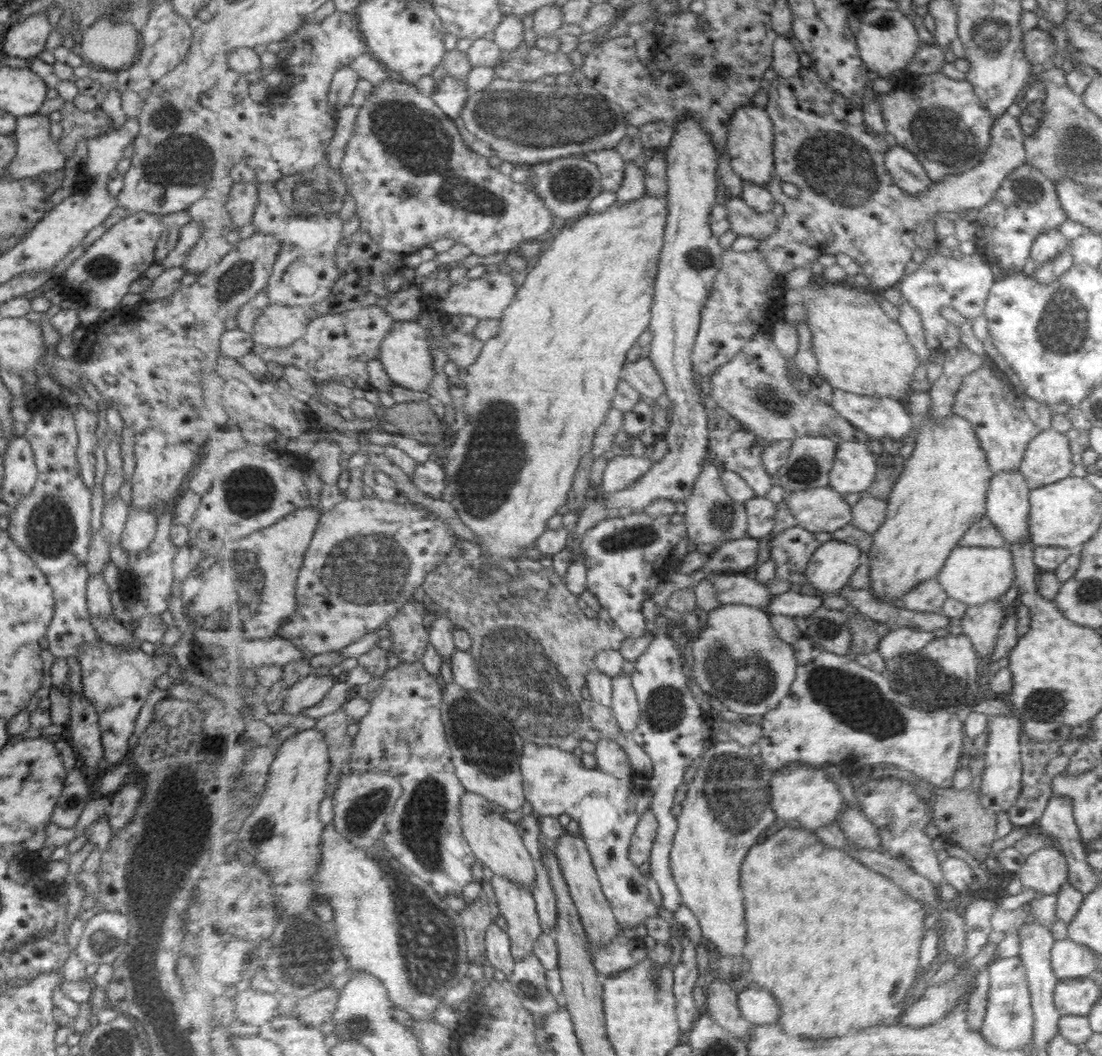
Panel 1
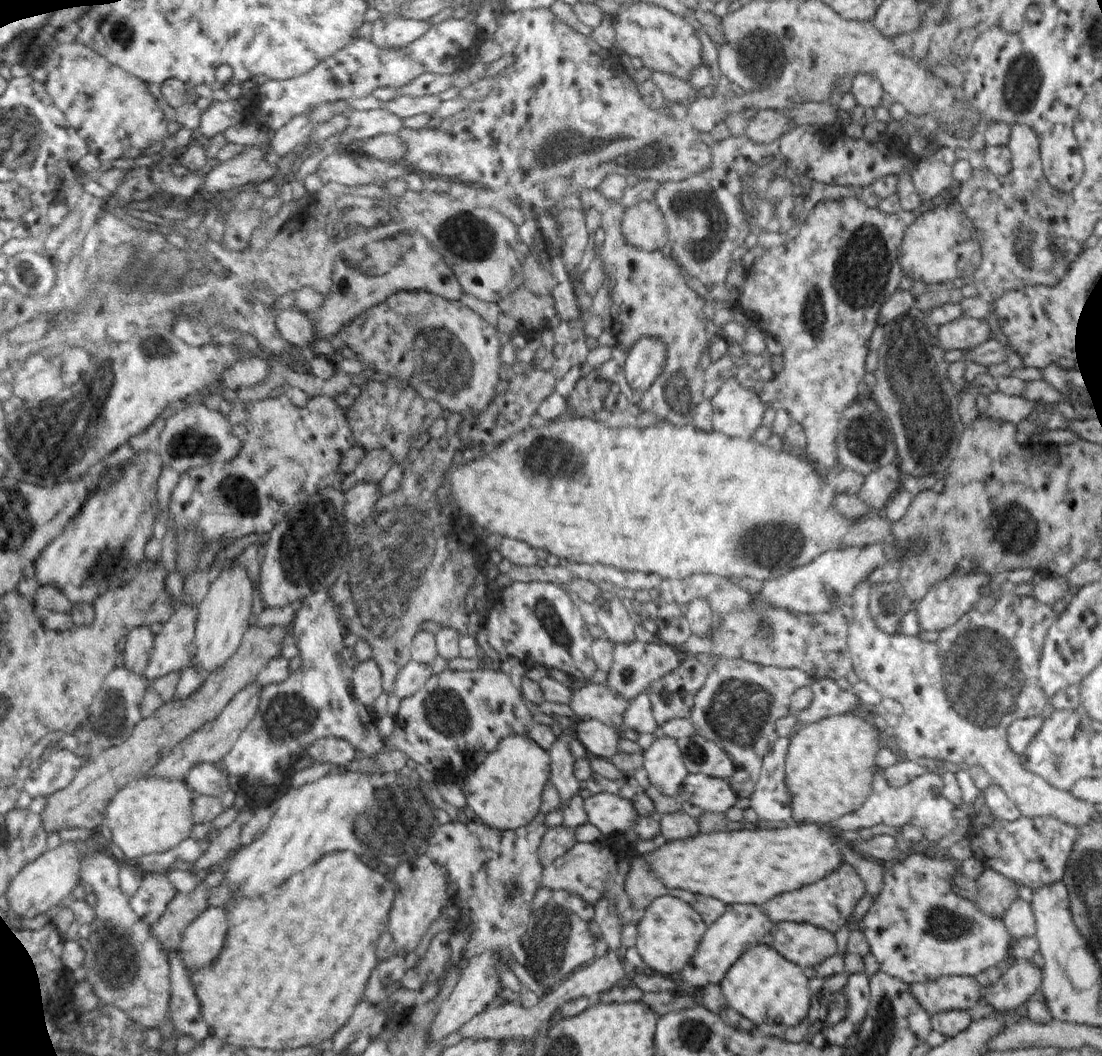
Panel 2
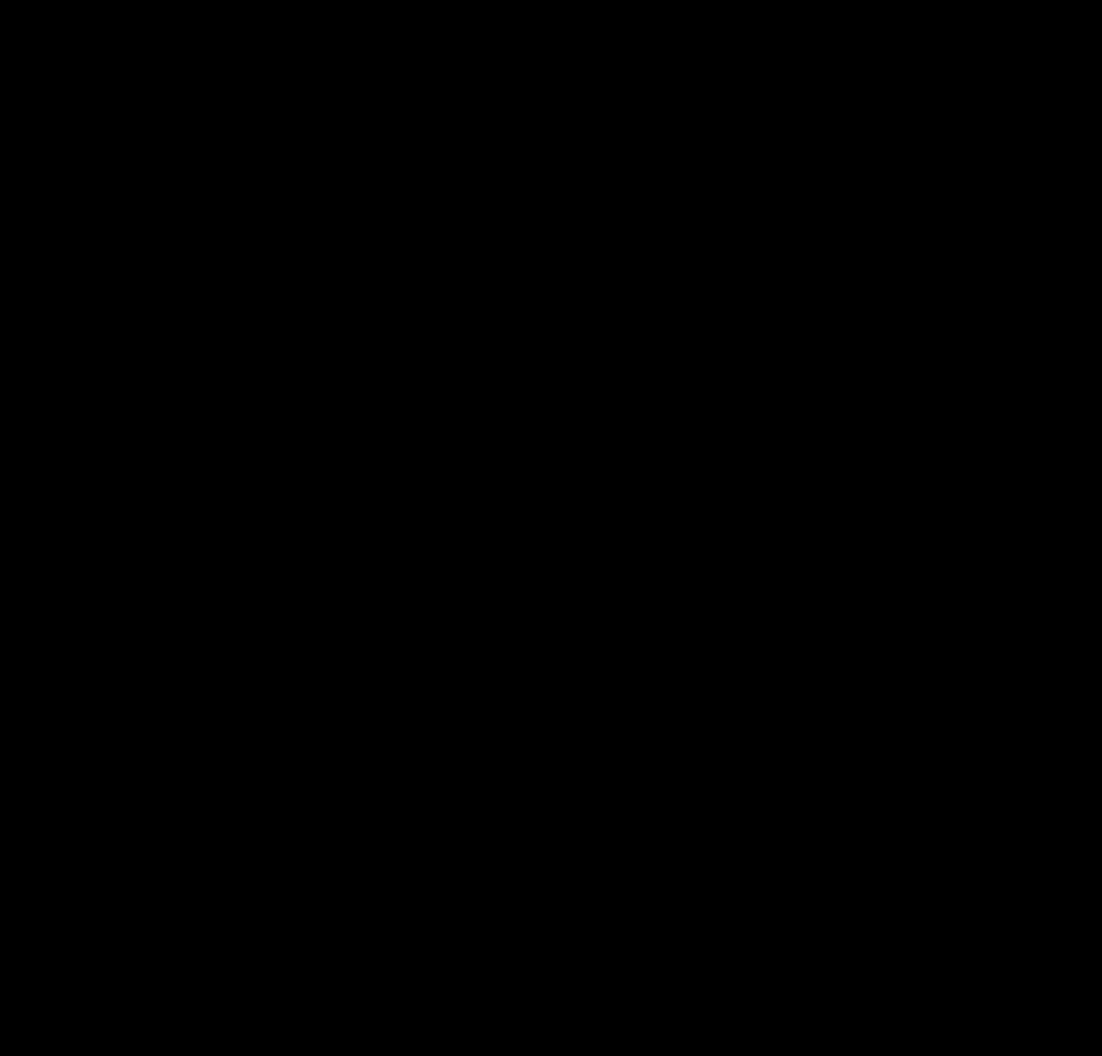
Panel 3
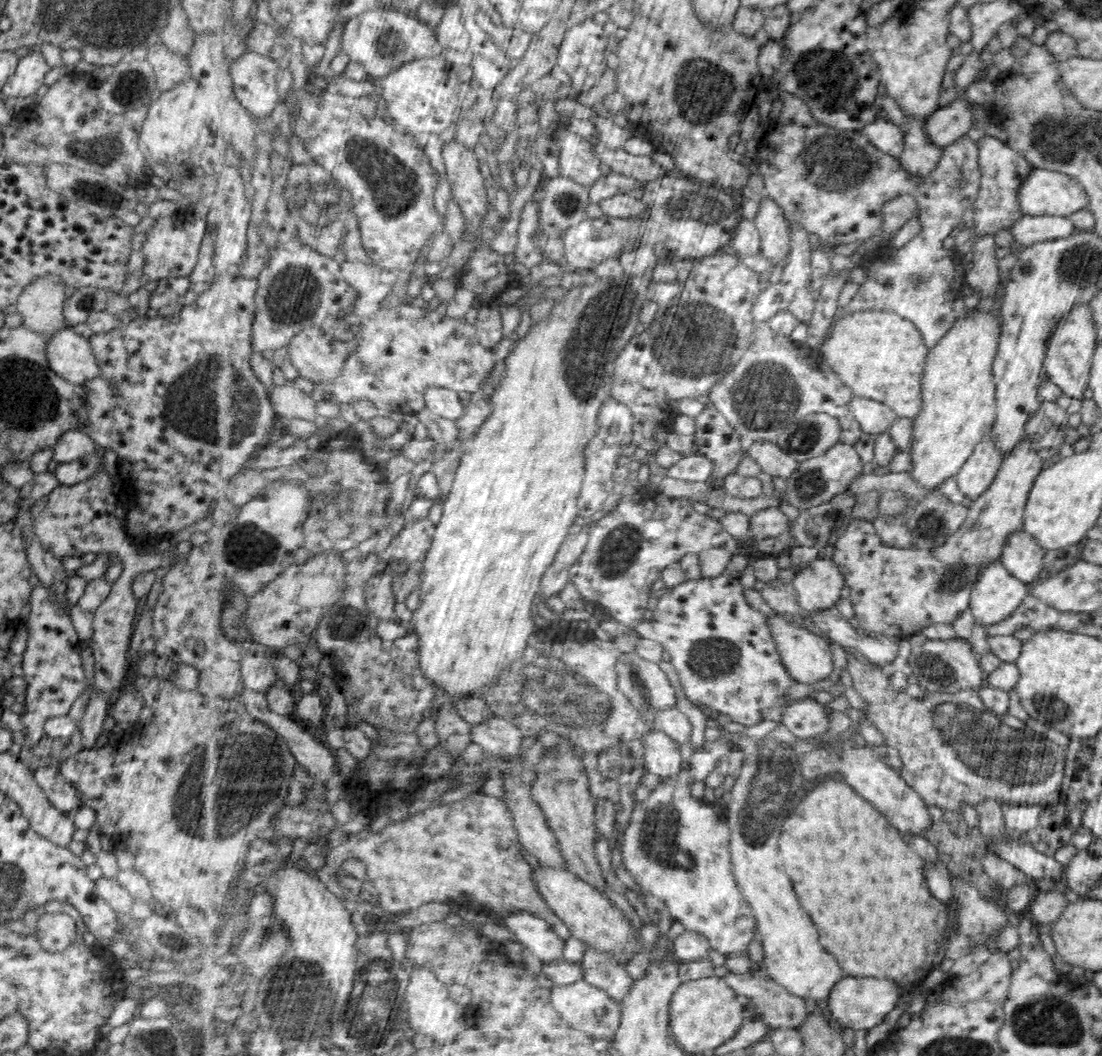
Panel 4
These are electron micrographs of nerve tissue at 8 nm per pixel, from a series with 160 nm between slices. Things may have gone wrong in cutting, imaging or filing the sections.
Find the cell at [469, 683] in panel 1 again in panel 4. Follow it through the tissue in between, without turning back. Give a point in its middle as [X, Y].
[497, 736]

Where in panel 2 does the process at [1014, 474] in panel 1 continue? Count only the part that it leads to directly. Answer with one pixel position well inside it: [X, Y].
[743, 926]

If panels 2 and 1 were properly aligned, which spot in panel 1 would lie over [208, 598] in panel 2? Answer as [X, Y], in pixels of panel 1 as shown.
[495, 868]

